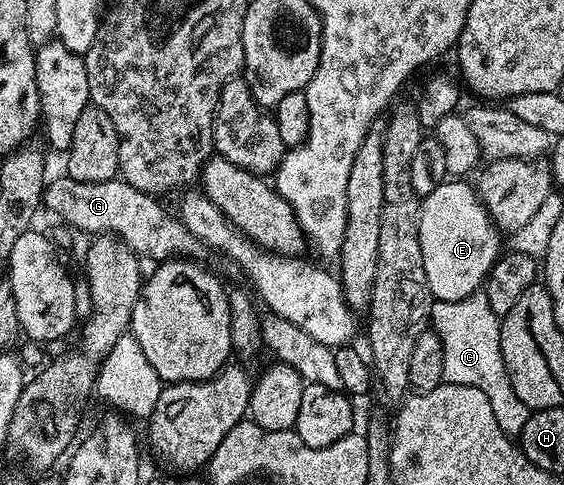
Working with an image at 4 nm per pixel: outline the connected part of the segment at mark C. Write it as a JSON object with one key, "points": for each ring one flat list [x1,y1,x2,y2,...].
{"points":[[479,291,459,301,435,301,430,312,430,325,442,341,444,351,444,371,442,380,447,385,463,385,464,387,480,387,484,395,488,395,488,404,492,406,492,415,496,415,496,423,500,423,500,431,504,431,512,439,522,432,524,423,528,423,531,409,512,391,508,371,504,367,504,355,500,351,501,320,488,307,485,292]]}

